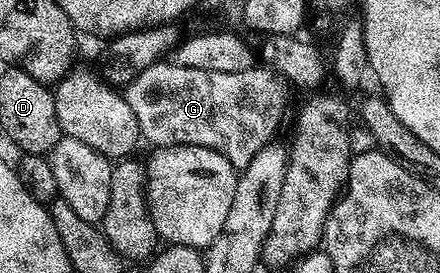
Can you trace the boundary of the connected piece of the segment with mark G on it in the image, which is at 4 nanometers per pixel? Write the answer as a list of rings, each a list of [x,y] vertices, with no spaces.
[[[162,60],[155,63],[151,68],[139,72],[139,76],[135,76],[135,80],[124,87],[123,93],[127,104],[131,104],[131,112],[135,112],[135,120],[139,120],[142,139],[146,143],[149,141],[151,144],[150,147],[202,146],[203,148],[211,148],[225,157],[232,164],[234,170],[240,172],[244,170],[247,164],[251,164],[251,160],[255,160],[255,156],[264,146],[270,145],[276,139],[273,137],[276,136],[277,129],[280,128],[281,121],[285,118],[285,105],[289,102],[289,93],[291,93],[291,90],[280,74],[276,74],[273,70],[261,64],[255,64],[252,68],[243,72],[203,72],[199,68],[177,66],[172,60]]]

